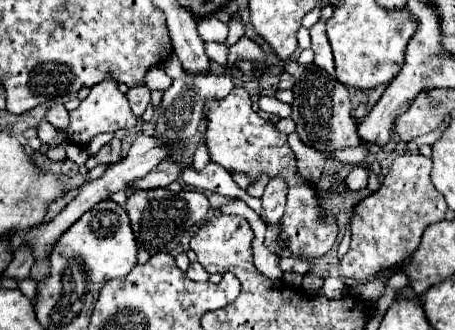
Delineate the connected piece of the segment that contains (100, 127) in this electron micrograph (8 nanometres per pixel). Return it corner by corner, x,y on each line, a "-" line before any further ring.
105,79
103,83
95,85
87,99
81,101
81,105
75,111
69,111
69,127
63,129
67,139
77,147
87,147
89,141
107,131
119,131
119,129
133,129
137,125
137,117
133,115
127,97
117,89
115,79

